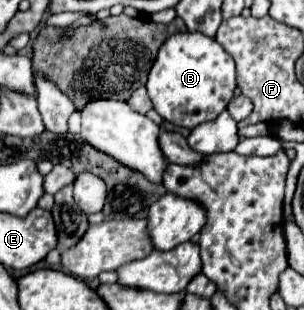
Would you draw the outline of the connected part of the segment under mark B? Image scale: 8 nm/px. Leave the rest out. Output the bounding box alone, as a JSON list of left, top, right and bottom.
[147,33,235,129]

